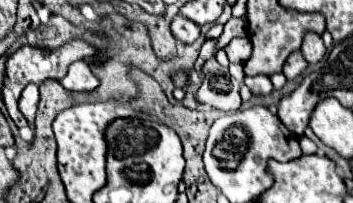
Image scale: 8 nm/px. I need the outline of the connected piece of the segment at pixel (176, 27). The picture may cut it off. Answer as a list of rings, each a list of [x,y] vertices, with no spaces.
[[[176,16],[170,24],[170,30],[174,34],[174,38],[180,42],[180,44],[192,44],[198,36],[200,36],[200,26],[196,26],[194,22],[182,18],[182,16]]]

